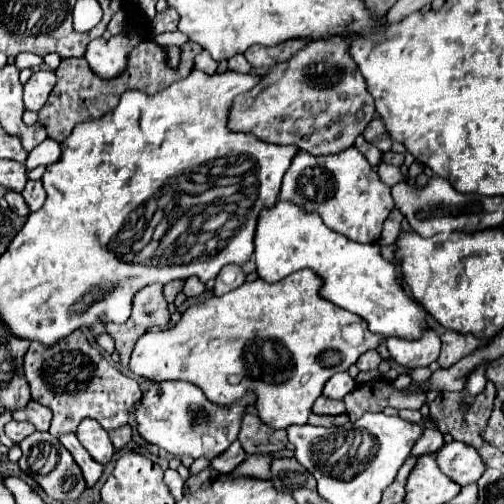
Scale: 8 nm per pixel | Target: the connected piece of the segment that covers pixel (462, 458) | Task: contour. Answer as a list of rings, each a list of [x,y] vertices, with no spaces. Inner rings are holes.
[[[460,441],[442,445],[434,453],[434,457],[436,457],[440,471],[462,487],[476,483],[480,479],[480,475],[484,473],[484,463],[482,463],[480,455],[472,447],[460,443]]]

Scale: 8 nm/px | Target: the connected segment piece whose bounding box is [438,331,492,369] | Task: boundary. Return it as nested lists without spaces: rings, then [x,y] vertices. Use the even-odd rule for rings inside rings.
[[[444,331],[440,335],[442,339],[442,349],[440,349],[440,357],[438,357],[438,365],[440,367],[450,367],[456,361],[460,361],[462,357],[474,353],[480,347],[486,347],[492,339],[478,339],[474,335],[462,335],[462,333],[454,333],[454,331]]]

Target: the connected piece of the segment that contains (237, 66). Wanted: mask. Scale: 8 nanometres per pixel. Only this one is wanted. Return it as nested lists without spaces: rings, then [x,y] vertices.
[[[234,55],[232,59],[228,59],[228,69],[238,73],[250,73],[250,63],[244,59],[244,55]]]

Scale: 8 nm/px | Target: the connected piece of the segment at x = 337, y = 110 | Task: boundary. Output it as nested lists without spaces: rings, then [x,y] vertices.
[[[358,35],[312,41],[308,47],[298,51],[290,61],[284,61],[270,69],[256,87],[236,97],[230,111],[230,127],[234,131],[250,131],[266,143],[298,145],[302,151],[308,151],[312,155],[338,153],[354,145],[354,139],[366,129],[366,125],[374,117],[374,99],[368,93],[360,69],[350,57],[350,45],[354,39],[358,39]]]

